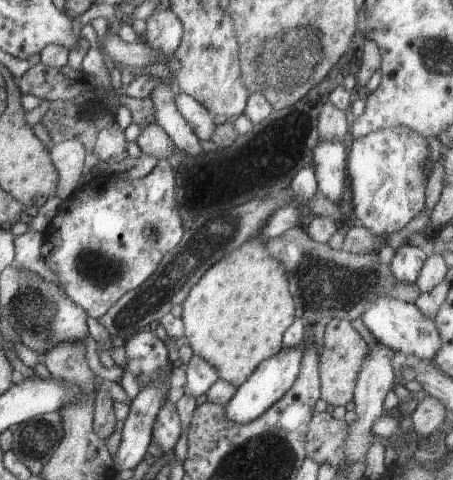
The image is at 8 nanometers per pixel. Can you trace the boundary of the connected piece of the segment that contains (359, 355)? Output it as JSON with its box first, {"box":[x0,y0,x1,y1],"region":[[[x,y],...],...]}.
{"box":[319,319,369,407],"region":[[[332,319],[326,324],[324,350],[319,359],[319,377],[321,382],[321,399],[337,407],[345,406],[353,400],[353,392],[362,363],[365,361],[369,346],[364,338],[346,319]]]}

